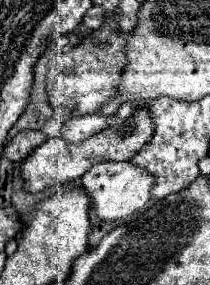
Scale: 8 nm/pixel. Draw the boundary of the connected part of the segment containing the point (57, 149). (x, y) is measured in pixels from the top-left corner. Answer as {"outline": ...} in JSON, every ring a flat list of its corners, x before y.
{"outline":[[137,109,123,125,107,127,105,131,101,131,81,143,69,143,63,137,47,139,27,159,21,161,19,171,21,171,21,179,23,179,23,189,29,193,39,193,39,191,45,191,47,187,65,185,65,183,71,183,71,181,83,177,83,173,97,163,133,159,141,151,141,147,149,141,149,137,153,137,153,133,155,133,155,125,151,121,153,119,151,119,149,109]]}

